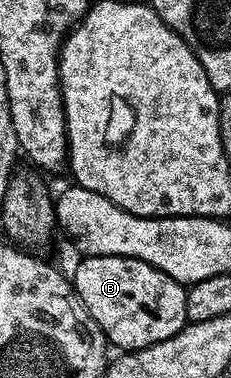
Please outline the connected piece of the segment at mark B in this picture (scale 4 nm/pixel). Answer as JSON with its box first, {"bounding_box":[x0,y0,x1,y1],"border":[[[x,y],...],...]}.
{"bounding_box":[73,255,187,351],"border":[[[121,255],[84,257],[73,273],[73,285],[76,296],[83,301],[89,316],[103,329],[108,343],[112,347],[120,346],[120,351],[140,350],[161,340],[169,340],[187,325],[187,290],[185,286],[165,272],[151,267],[141,260],[126,258]]]}

